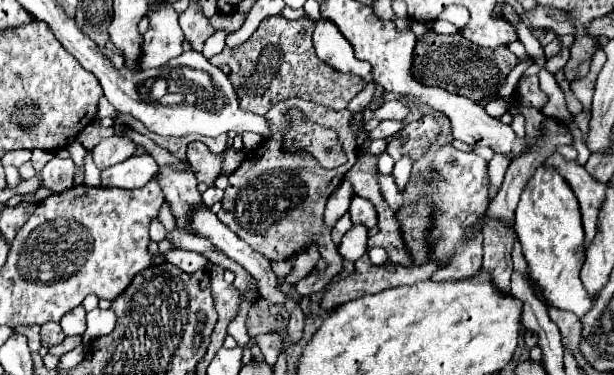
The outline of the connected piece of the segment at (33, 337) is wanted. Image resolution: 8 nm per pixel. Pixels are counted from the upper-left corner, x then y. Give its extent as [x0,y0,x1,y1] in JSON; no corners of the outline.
[16,325,42,351]

